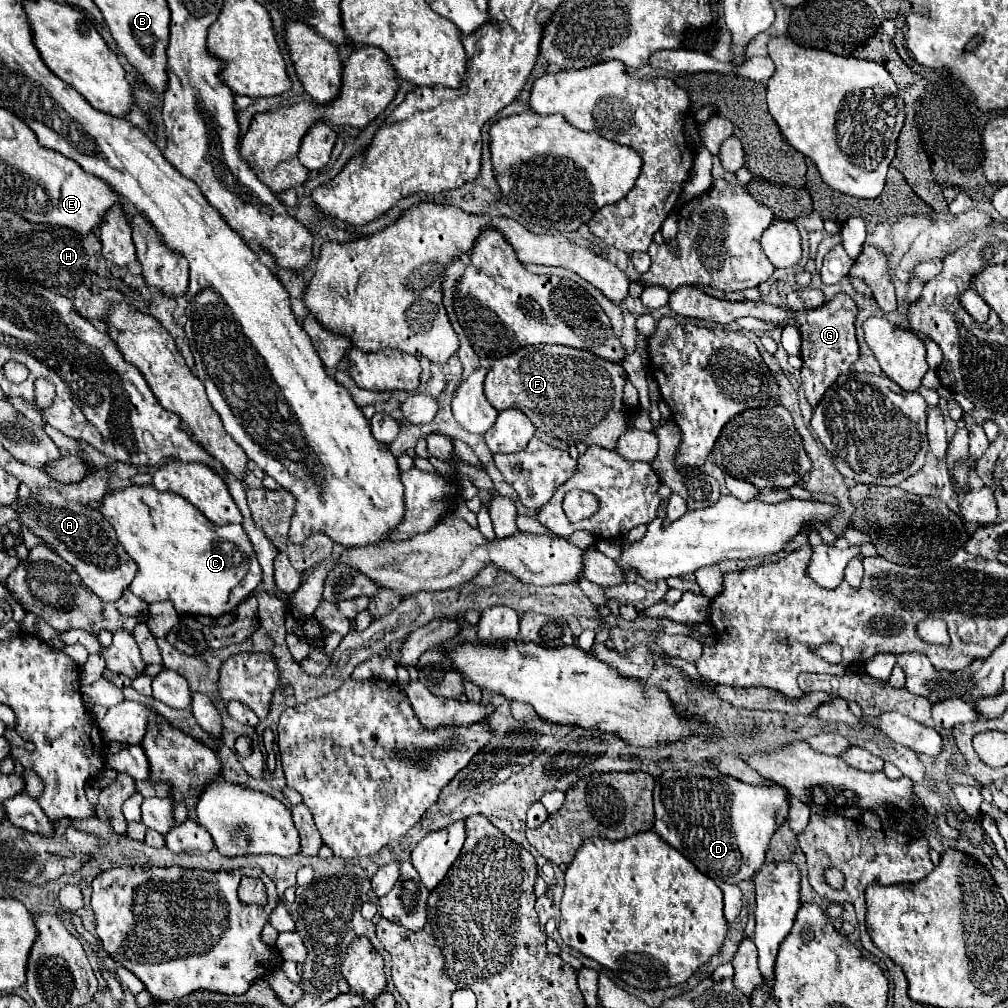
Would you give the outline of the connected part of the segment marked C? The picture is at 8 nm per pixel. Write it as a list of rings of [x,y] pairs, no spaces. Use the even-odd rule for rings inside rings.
[[[130,485],[116,493],[106,493],[100,513],[108,517],[118,533],[118,541],[124,545],[128,555],[136,561],[138,573],[130,583],[130,591],[144,599],[146,603],[154,601],[172,601],[180,615],[210,615],[220,617],[234,611],[240,601],[252,595],[252,591],[262,581],[260,565],[256,553],[252,553],[252,543],[240,525],[212,525],[204,521],[198,509],[192,509],[188,501],[176,497],[176,493],[160,493],[148,485]]]

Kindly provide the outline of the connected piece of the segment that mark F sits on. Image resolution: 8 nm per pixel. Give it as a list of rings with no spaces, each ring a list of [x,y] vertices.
[[[534,345],[518,349],[516,353],[498,359],[492,369],[486,375],[484,381],[484,395],[490,401],[492,407],[498,411],[502,409],[520,409],[536,429],[544,431],[550,437],[562,439],[564,443],[584,443],[584,445],[600,445],[604,449],[616,449],[618,437],[628,429],[624,421],[624,381],[626,371],[622,365],[604,361],[602,357],[596,357],[582,349],[572,347],[560,347],[560,345]]]

